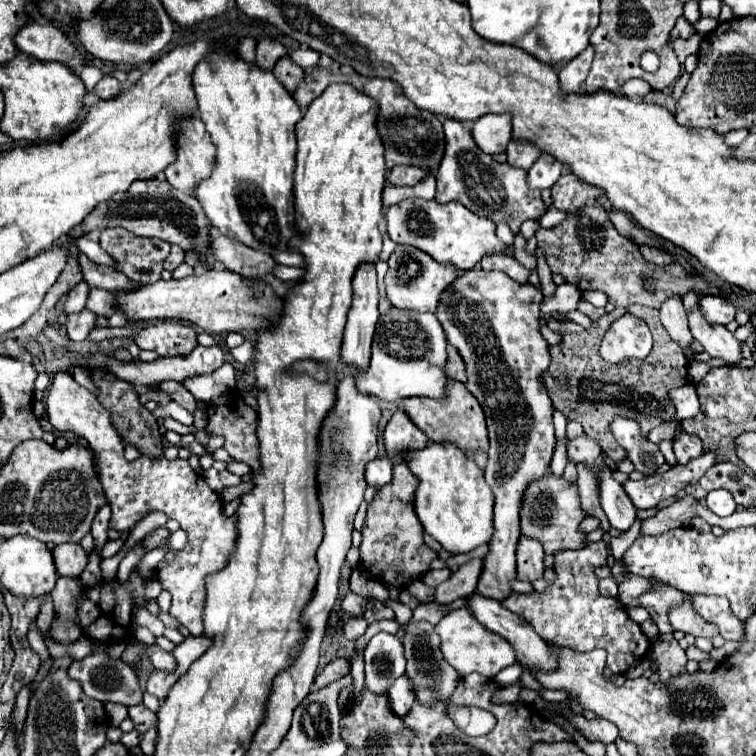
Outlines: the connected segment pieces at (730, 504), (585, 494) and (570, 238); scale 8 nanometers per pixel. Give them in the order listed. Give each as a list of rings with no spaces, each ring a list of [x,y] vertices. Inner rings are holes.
[[[722,489],[710,491],[710,493],[706,495],[706,507],[708,507],[712,513],[720,515],[720,517],[732,515],[732,513],[736,511],[734,499],[730,497],[730,493],[726,493],[726,491],[722,491]]]
[[[578,465],[578,493],[580,493],[580,505],[582,511],[588,517],[596,517],[600,519],[600,529],[604,533],[610,531],[610,523],[606,521],[606,515],[602,513],[602,507],[598,505],[598,481],[594,481],[594,477],[590,477],[590,473],[586,473],[586,469],[582,469],[582,465]]]
[[[586,205],[580,211],[570,213],[560,225],[552,229],[536,231],[538,247],[544,251],[552,273],[562,273],[564,279],[576,285],[580,291],[598,289],[606,293],[608,301],[616,307],[630,307],[634,303],[646,307],[660,307],[670,293],[686,295],[690,289],[696,293],[718,293],[702,275],[688,275],[682,265],[670,263],[658,267],[654,263],[646,263],[640,255],[640,249],[630,239],[622,237],[612,221],[608,219],[608,209],[604,205]]]

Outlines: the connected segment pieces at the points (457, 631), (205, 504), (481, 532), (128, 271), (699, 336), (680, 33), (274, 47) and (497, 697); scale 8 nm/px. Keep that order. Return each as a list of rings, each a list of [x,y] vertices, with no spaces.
[[[456,609],[450,615],[446,615],[436,625],[436,633],[442,639],[442,647],[440,647],[442,655],[446,657],[446,661],[450,661],[450,665],[458,669],[462,677],[474,671],[484,677],[496,677],[504,667],[516,663],[516,653],[512,645],[504,637],[486,631],[486,627],[480,625],[480,621],[474,617],[470,609]]]
[[[58,373],[52,391],[48,393],[46,413],[50,425],[60,433],[74,433],[84,437],[94,451],[96,471],[104,487],[106,497],[110,497],[112,519],[110,529],[130,533],[132,527],[152,511],[162,511],[168,519],[176,519],[180,527],[188,533],[188,543],[176,553],[172,561],[160,561],[156,565],[156,577],[162,589],[172,595],[170,615],[190,631],[192,637],[202,635],[202,605],[206,599],[204,577],[208,573],[220,571],[236,541],[236,517],[224,517],[222,497],[212,491],[200,473],[196,473],[186,459],[152,458],[145,455],[136,461],[124,459],[124,439],[112,425],[108,409],[82,385],[78,385],[72,375]]]
[[[430,441],[424,449],[408,451],[402,459],[410,465],[414,477],[418,477],[414,511],[426,533],[430,533],[450,553],[472,551],[490,541],[494,495],[484,481],[484,471],[468,459],[462,449],[450,441]]]
[[[104,229],[100,247],[114,259],[114,269],[136,283],[154,283],[160,279],[170,243],[162,239],[136,237],[126,229]]]
[[[694,305],[688,311],[688,327],[692,331],[692,337],[708,351],[712,357],[722,359],[726,365],[740,363],[740,341],[724,327],[724,325],[712,325],[706,321],[706,317],[700,311],[700,305]]]
[[[680,17],[680,19],[678,19],[678,23],[676,23],[676,27],[672,29],[672,37],[682,37],[682,39],[688,39],[688,37],[692,37],[692,35],[694,35],[692,25],[686,21],[686,17]]]
[[[262,37],[258,39],[258,47],[256,47],[256,63],[266,69],[272,71],[276,61],[286,55],[286,49],[282,43],[274,43],[270,37]]]
[[[518,679],[512,686],[495,691],[492,697],[492,702],[496,704],[498,703],[515,704],[518,701],[518,697],[522,688],[523,686],[521,684],[521,681],[520,679]]]

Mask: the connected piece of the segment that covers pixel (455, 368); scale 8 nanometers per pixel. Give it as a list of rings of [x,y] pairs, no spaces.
[[[448,345],[448,355],[450,355],[450,363],[446,365],[446,371],[450,373],[452,379],[456,379],[456,381],[460,381],[460,383],[466,383],[464,361],[462,361],[462,357],[458,357],[458,351],[456,351],[452,345]]]

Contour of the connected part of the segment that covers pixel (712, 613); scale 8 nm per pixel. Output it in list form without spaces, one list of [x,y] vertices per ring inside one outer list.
[[[691,595],[694,609],[704,621],[714,623],[726,641],[740,641],[744,637],[744,623],[732,613],[724,597]]]

